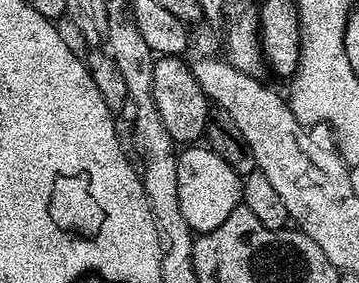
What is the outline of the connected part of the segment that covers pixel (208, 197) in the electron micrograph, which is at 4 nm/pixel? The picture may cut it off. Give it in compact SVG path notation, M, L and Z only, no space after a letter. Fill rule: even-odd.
M195 143L184 148L178 154L179 158L179 201L183 204L183 214L189 227L196 234L208 233L225 219L241 204L241 178L239 174L221 159L212 149Z

